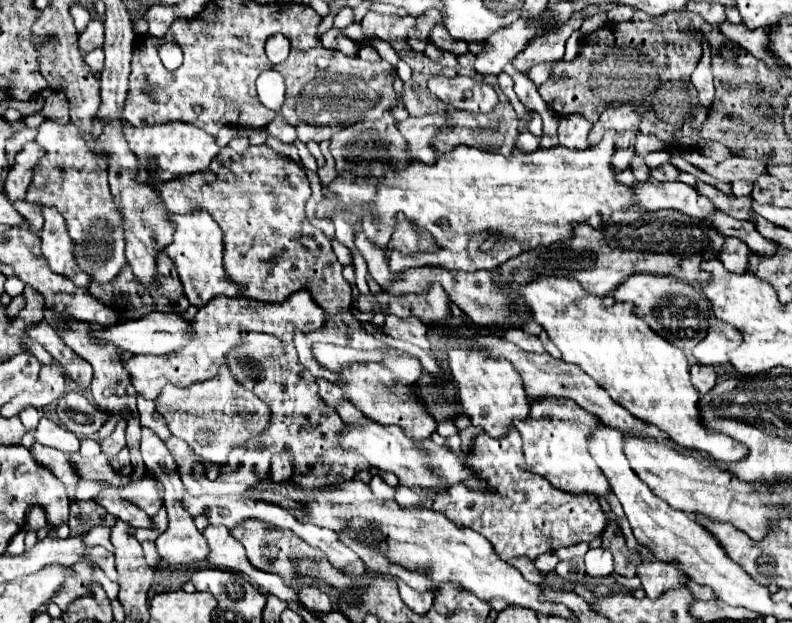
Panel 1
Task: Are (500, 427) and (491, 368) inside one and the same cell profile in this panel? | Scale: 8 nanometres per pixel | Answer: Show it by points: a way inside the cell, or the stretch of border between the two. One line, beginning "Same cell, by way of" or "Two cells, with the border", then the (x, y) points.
Same cell, by way of (501, 414)

